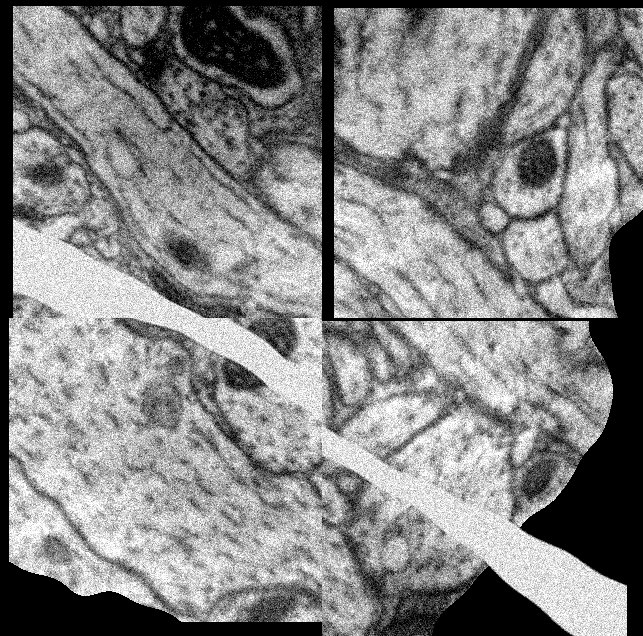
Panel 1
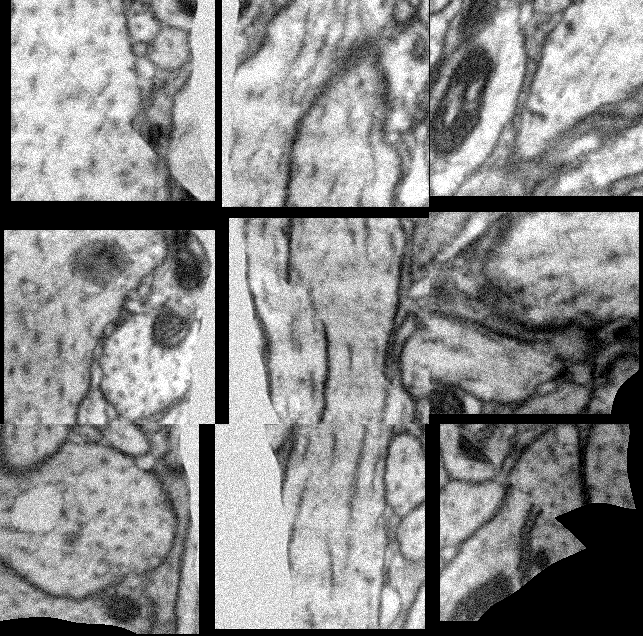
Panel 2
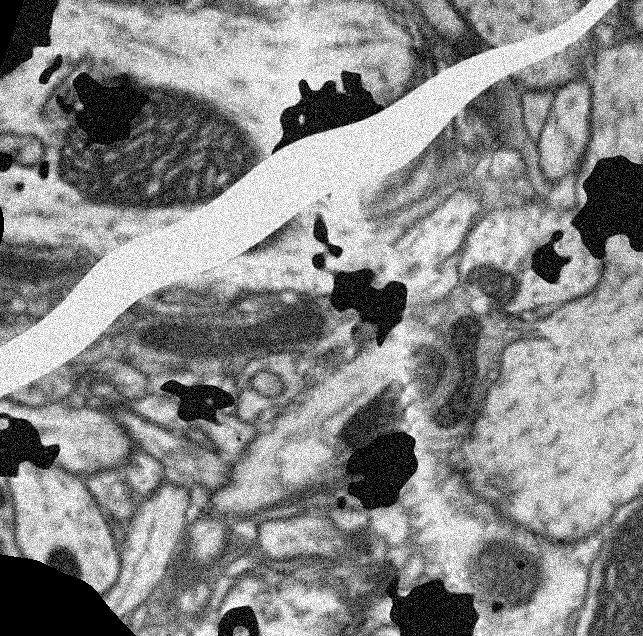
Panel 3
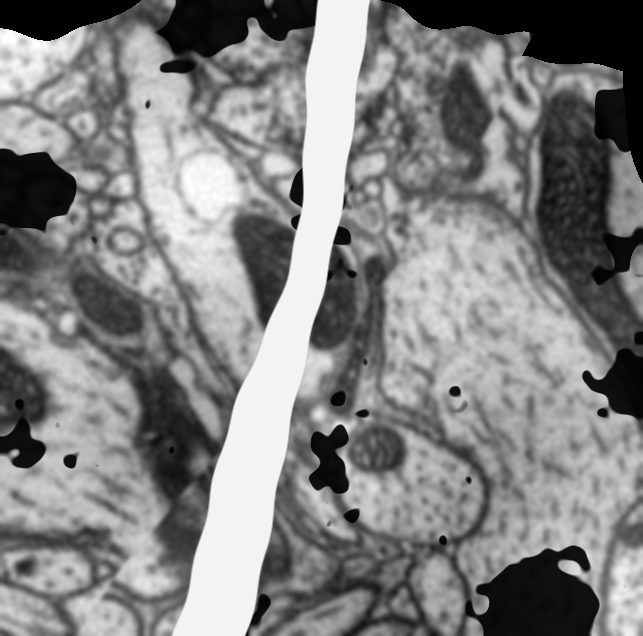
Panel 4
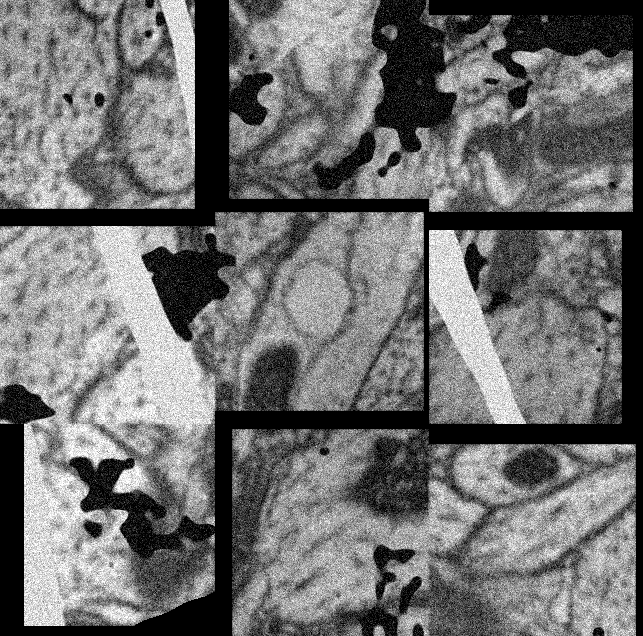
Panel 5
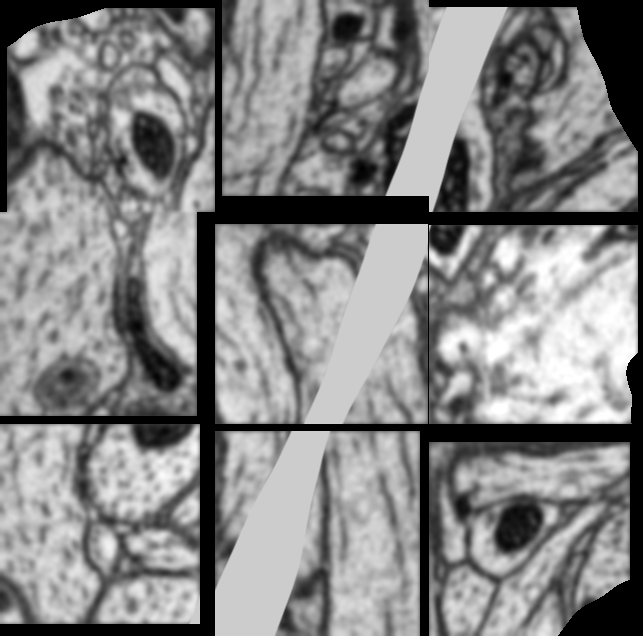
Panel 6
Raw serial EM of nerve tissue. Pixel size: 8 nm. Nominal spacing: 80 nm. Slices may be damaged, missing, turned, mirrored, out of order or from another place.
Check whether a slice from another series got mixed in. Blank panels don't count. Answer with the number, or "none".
none

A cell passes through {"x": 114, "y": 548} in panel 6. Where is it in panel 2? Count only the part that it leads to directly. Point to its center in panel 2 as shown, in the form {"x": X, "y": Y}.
{"x": 92, "y": 422}

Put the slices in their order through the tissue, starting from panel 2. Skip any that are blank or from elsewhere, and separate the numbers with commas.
2, 6, 1, 5, 4, 3

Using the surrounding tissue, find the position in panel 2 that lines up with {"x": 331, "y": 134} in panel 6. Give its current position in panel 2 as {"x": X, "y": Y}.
{"x": 417, "y": 39}

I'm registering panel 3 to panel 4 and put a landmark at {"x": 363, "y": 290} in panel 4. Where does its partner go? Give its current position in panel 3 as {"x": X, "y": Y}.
{"x": 449, "y": 393}

